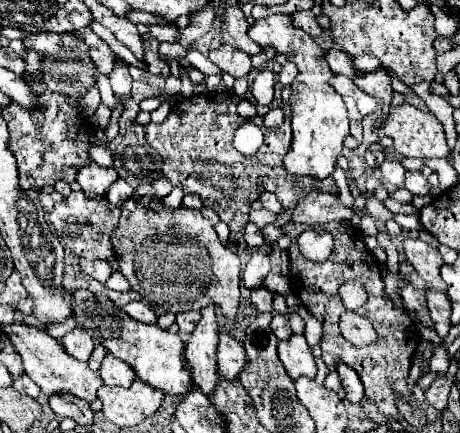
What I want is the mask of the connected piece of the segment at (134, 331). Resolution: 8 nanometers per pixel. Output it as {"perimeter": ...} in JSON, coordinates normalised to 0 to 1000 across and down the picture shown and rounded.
{"perimeter":[[[185,667],[159,672],[159,704],[163,704],[163,737],[172,741],[176,755],[198,764],[207,792],[220,792],[237,815],[280,838],[293,852],[298,871],[311,875],[311,885],[385,917],[407,912],[424,894],[420,871],[407,857],[402,797],[389,774],[376,774],[350,760],[346,751],[298,746],[267,714],[250,709],[237,686]]]}

